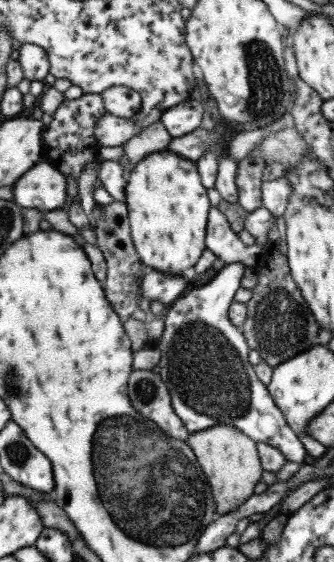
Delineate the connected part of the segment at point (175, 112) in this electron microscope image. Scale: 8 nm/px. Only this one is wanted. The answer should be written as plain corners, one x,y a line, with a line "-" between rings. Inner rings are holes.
189,97
186,101
166,109
160,115
159,121
171,138
182,137
200,128
204,116
202,111
205,111
203,102

